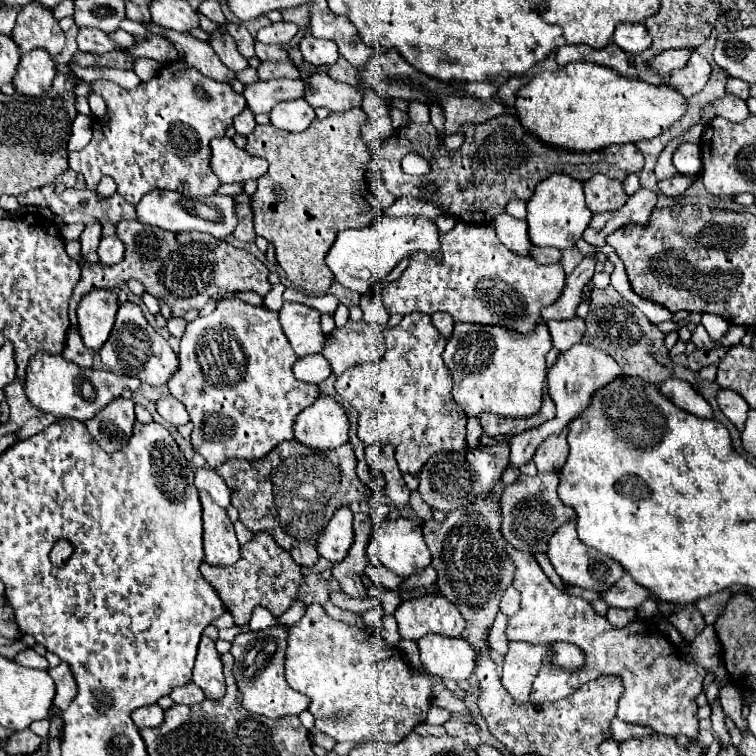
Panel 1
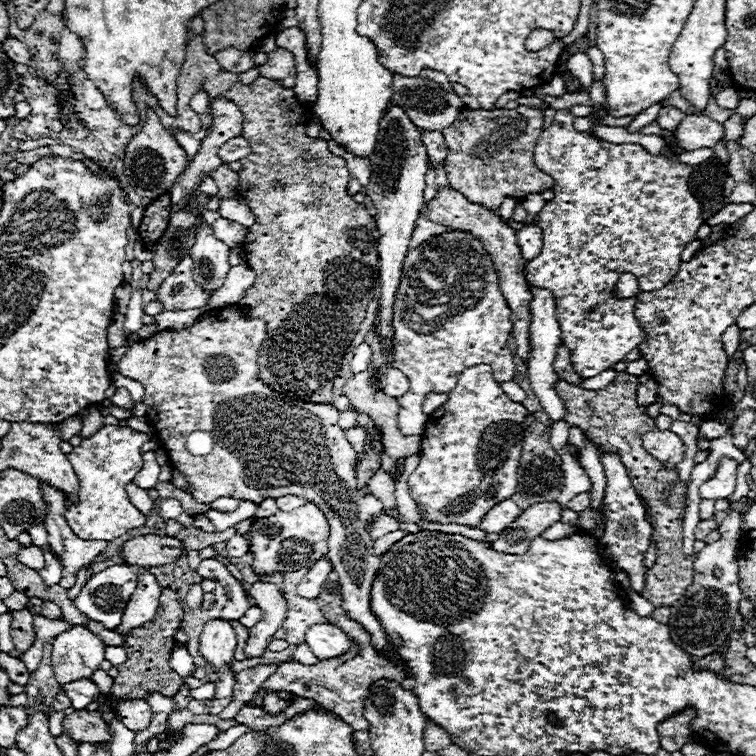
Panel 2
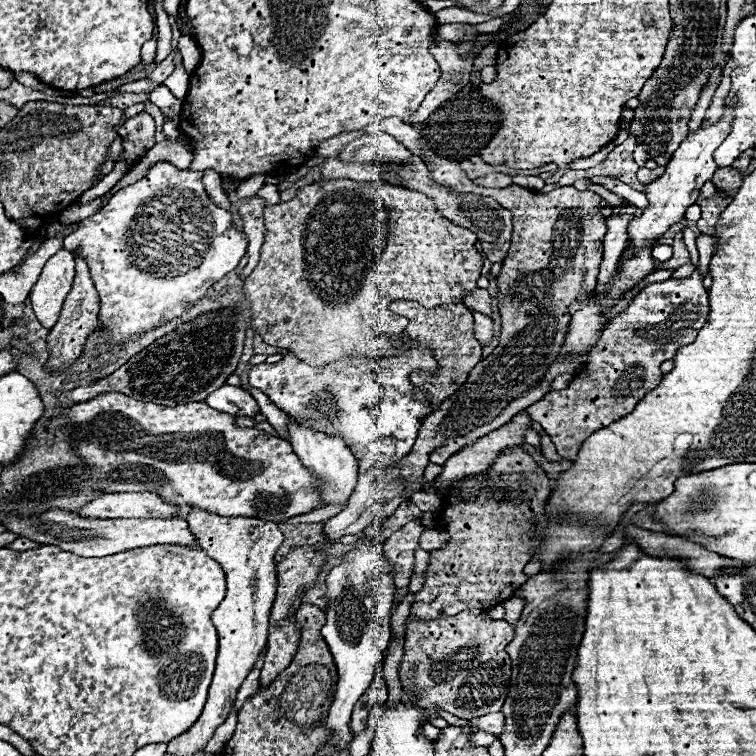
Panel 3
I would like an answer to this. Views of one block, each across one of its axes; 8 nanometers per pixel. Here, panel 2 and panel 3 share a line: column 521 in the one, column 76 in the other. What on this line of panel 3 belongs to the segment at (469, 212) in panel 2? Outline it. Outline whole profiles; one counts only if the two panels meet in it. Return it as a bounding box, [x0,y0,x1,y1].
[46,256,100,372]

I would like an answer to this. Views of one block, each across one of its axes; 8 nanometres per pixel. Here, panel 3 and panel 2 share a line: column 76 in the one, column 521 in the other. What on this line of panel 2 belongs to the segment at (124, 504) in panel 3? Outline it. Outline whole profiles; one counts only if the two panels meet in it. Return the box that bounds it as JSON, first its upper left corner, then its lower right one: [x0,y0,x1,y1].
[480,500,522,532]

